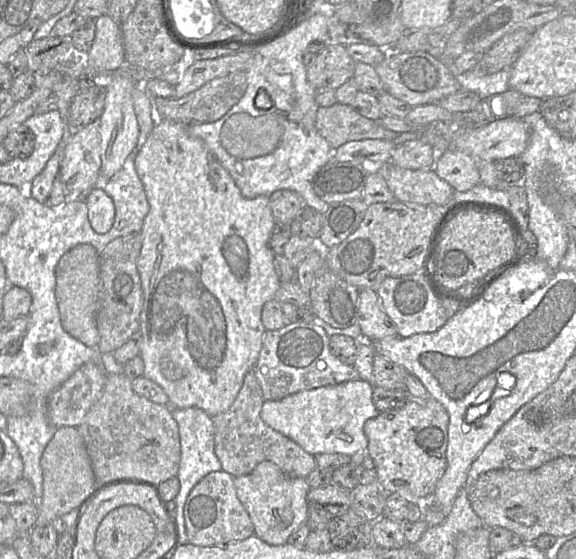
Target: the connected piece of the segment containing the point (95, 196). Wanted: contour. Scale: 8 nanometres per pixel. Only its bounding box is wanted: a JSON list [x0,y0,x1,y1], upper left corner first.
[86,183,115,233]

